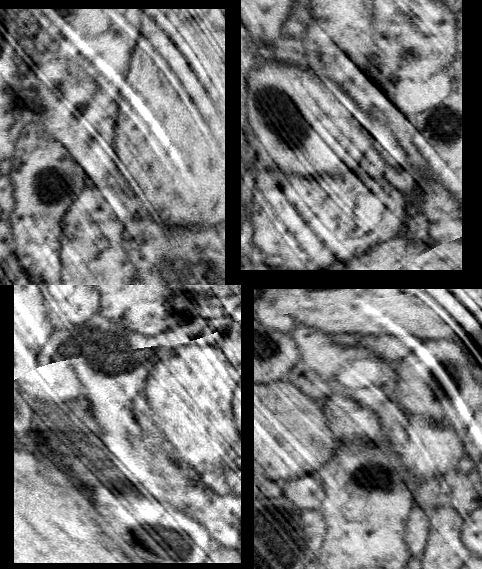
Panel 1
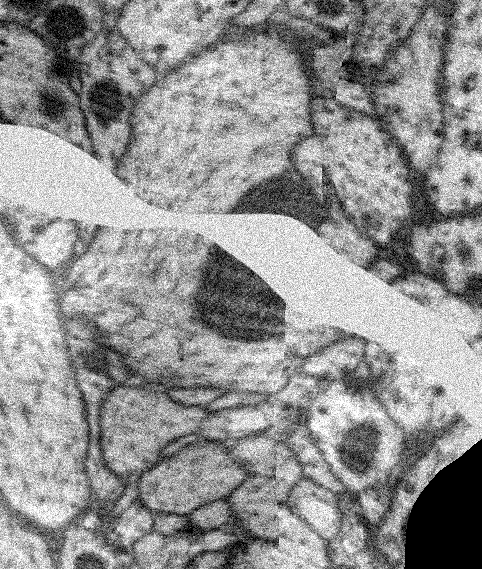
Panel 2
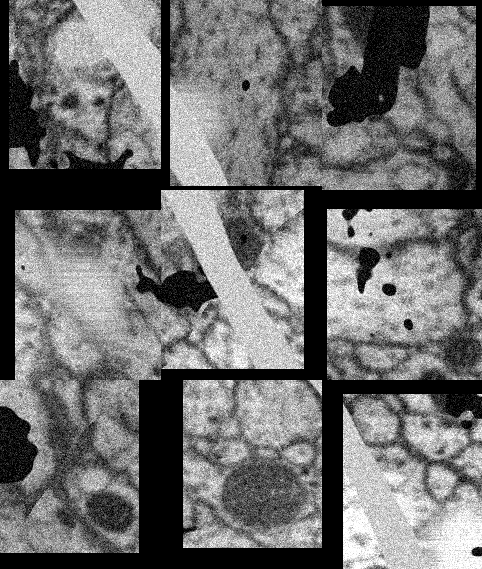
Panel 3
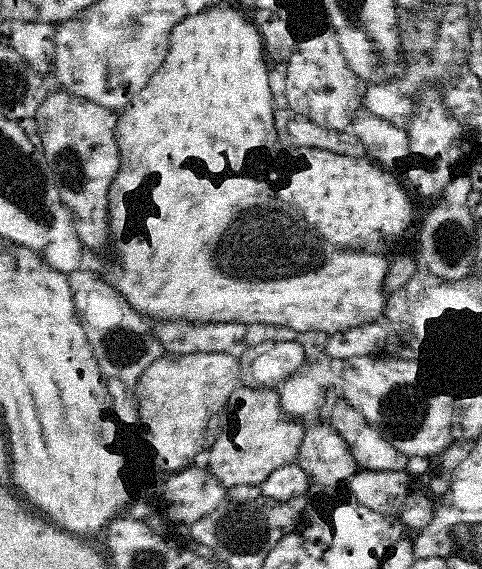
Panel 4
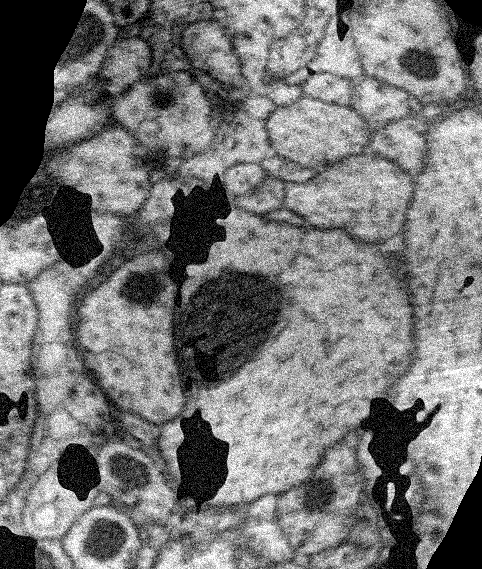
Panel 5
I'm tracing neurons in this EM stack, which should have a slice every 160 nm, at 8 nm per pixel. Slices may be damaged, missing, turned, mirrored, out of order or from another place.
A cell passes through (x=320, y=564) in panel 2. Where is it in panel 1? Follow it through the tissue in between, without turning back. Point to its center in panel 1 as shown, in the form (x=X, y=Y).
(x=368, y=492)

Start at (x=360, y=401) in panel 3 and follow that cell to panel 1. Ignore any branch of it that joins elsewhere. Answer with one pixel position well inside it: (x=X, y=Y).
(x=352, y=422)

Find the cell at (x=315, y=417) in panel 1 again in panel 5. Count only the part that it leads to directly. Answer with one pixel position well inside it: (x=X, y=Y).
(x=307, y=133)

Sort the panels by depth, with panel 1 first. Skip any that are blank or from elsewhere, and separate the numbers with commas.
1, 3, 4, 2, 5

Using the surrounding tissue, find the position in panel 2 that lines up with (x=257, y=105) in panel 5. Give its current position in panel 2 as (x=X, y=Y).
(x=250, y=492)

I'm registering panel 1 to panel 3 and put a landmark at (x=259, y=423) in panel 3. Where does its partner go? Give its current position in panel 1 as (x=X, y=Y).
(x=265, y=454)

